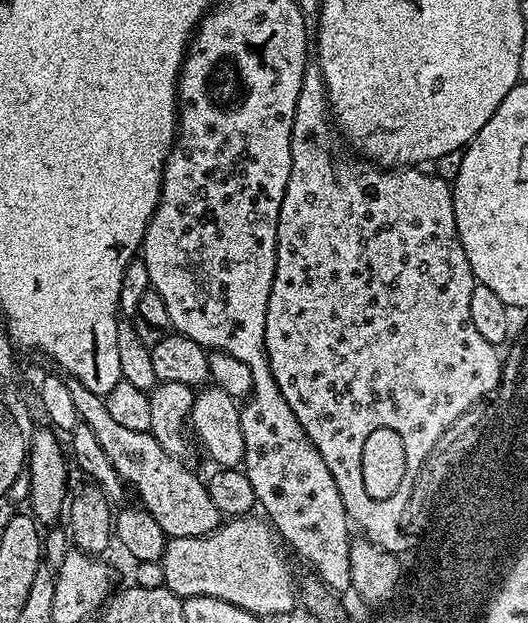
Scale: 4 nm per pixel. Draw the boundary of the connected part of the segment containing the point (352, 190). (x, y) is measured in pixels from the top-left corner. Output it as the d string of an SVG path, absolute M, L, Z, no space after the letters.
M314 66L307 67L306 73L300 82L300 96L296 98L296 114L292 122L292 142L290 145L292 146L292 174L288 174L288 186L284 190L284 202L280 202L280 218L276 226L276 242L278 243L276 246L276 274L272 278L272 290L268 298L268 314L266 315L266 325L264 326L266 357L270 363L270 370L274 375L276 386L280 386L280 394L284 394L284 402L288 402L288 406L292 406L292 414L296 414L296 422L300 422L300 426L304 426L312 446L316 446L316 450L320 450L320 458L324 458L324 466L328 466L328 471L332 473L332 479L336 481L336 490L340 490L340 498L344 502L344 510L347 517L351 521L356 522L356 524L370 524L370 528L374 528L374 532L378 532L378 528L382 528L382 532L386 532L386 536L390 536L390 528L394 528L394 516L397 516L399 507L403 504L403 497L406 496L406 491L401 496L395 497L394 500L390 500L390 504L385 504L383 500L363 498L361 495L358 495L359 497L350 496L350 480L358 482L361 478L361 447L364 446L368 434L380 427L387 427L388 430L394 430L400 434L403 438L404 451L407 455L407 470L408 473L412 472L418 467L419 460L422 460L424 455L426 455L426 450L430 448L430 444L433 444L434 438L438 436L442 428L446 427L446 424L449 424L450 420L454 419L458 412L462 411L462 408L465 408L466 404L470 404L474 397L480 396L482 392L490 396L495 391L501 378L504 360L500 354L498 357L499 349L492 342L488 342L488 338L484 338L478 333L476 326L472 326L471 299L476 281L472 274L472 266L468 266L468 258L464 254L464 246L460 242L458 231L456 230L454 194L451 185L444 178L436 176L433 171L427 170L427 172L422 172L426 170L418 166L387 170L379 168L377 164L365 158L359 158L357 155L351 154L348 151L347 145L340 139L339 133L332 123L330 104L326 100L326 87L322 81L322 73Z

